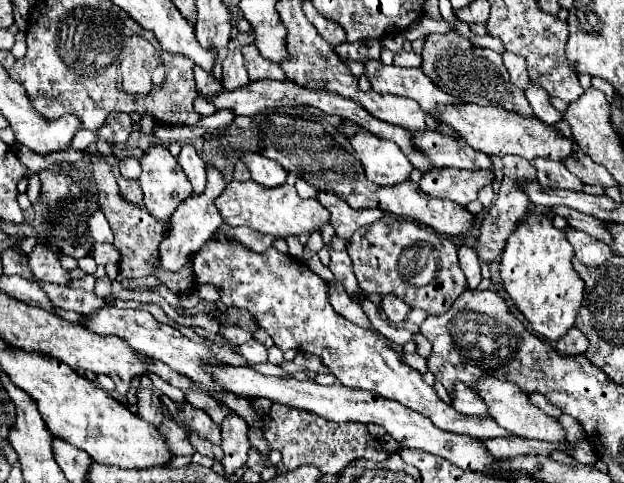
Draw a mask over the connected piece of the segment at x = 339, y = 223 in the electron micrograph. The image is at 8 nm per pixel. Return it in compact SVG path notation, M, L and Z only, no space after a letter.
M318 192L318 202L330 212L330 224L334 226L336 236L342 240L350 240L356 228L372 224L384 216L378 208L354 210L342 198L330 192Z

